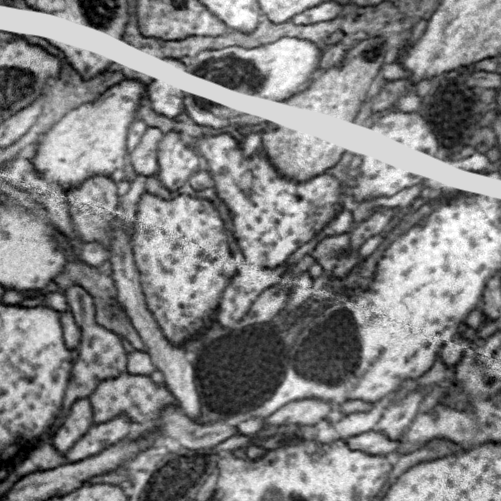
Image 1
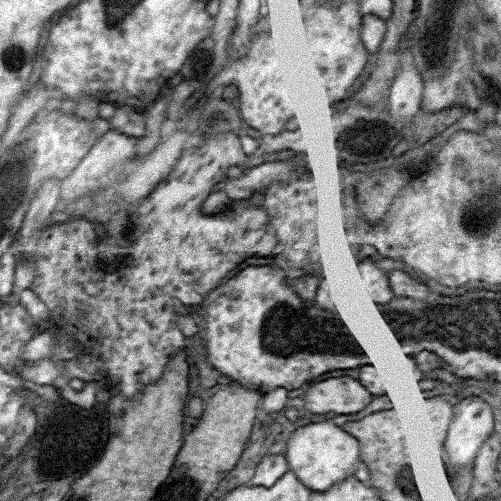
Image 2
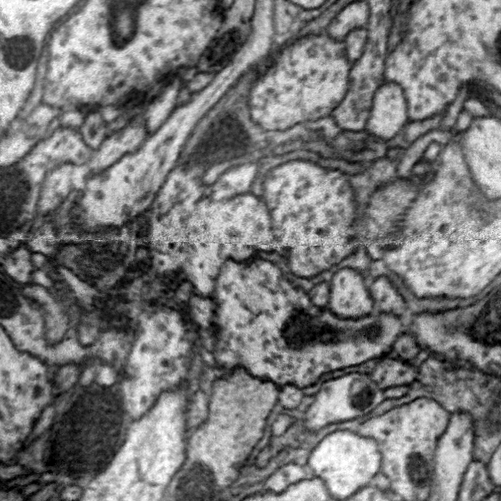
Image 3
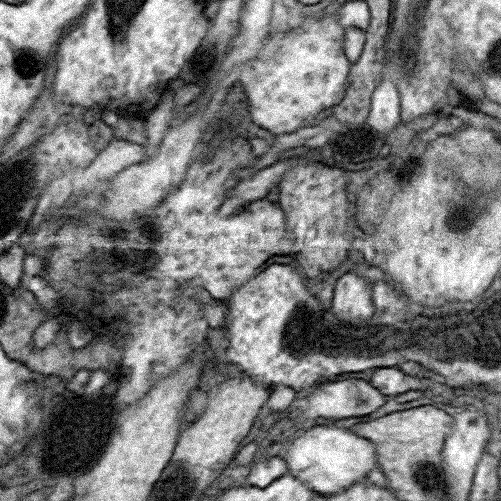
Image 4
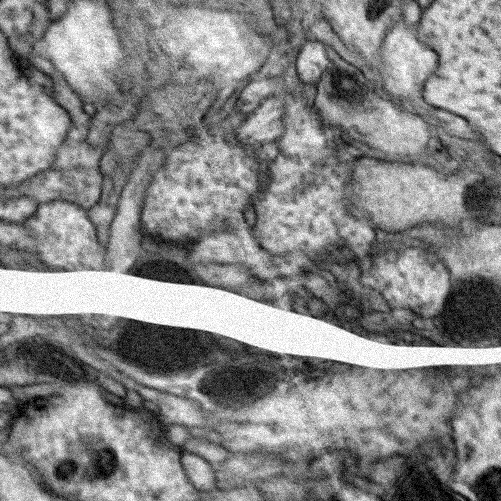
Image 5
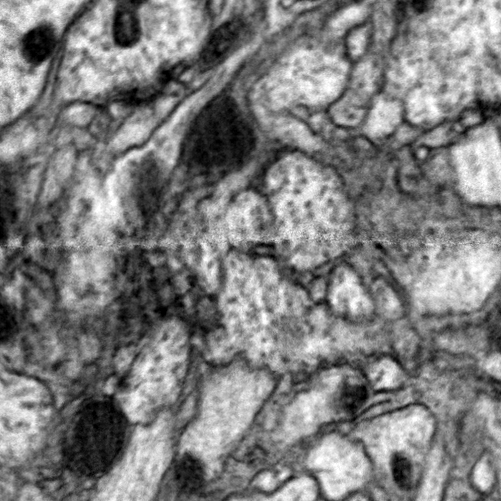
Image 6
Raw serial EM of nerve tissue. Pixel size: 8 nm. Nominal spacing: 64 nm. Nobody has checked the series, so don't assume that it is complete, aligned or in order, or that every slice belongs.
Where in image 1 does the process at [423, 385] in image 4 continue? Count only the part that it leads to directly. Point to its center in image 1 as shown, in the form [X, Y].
[165, 92]

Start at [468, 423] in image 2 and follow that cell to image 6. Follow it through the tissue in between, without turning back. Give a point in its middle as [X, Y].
[429, 495]

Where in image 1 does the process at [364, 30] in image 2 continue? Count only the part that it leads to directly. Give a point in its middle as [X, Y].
[79, 417]

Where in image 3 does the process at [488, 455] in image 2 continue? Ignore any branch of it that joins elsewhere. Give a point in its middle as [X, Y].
[475, 487]

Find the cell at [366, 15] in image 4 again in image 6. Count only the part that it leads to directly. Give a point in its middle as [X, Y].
[338, 24]

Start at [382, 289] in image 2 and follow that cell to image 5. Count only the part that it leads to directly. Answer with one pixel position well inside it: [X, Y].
[267, 123]

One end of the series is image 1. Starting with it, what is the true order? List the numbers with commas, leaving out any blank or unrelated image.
1, 5, 6, 3, 4, 2

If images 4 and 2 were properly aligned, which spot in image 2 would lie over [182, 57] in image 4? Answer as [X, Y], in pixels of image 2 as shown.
[184, 53]

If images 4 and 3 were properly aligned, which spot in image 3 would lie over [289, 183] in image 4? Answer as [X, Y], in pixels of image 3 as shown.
[276, 180]

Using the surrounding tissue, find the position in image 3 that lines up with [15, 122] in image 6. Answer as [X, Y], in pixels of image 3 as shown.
[6, 132]

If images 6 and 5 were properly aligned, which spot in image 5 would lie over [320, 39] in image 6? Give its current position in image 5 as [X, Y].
[27, 246]

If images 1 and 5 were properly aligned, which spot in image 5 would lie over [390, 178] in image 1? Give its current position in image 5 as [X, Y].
[406, 287]

